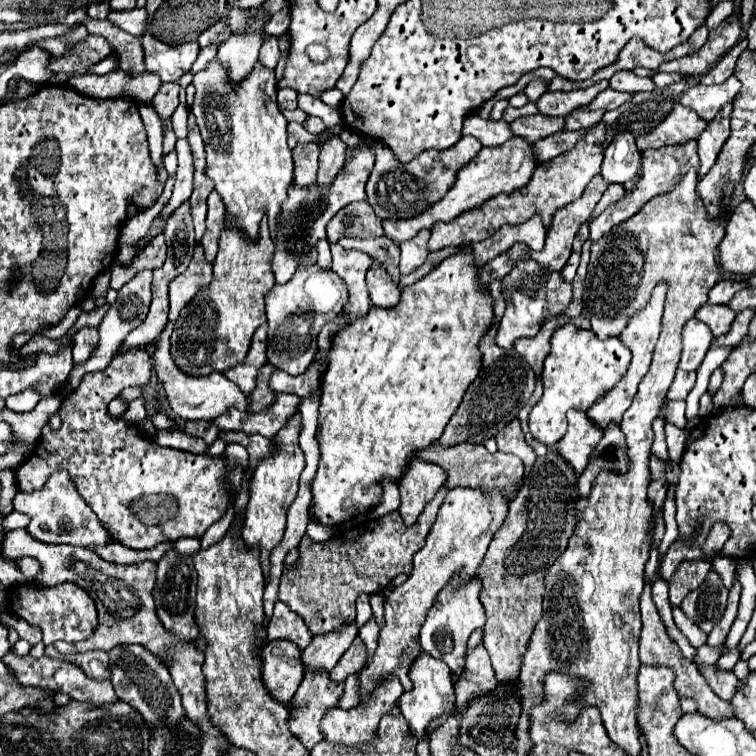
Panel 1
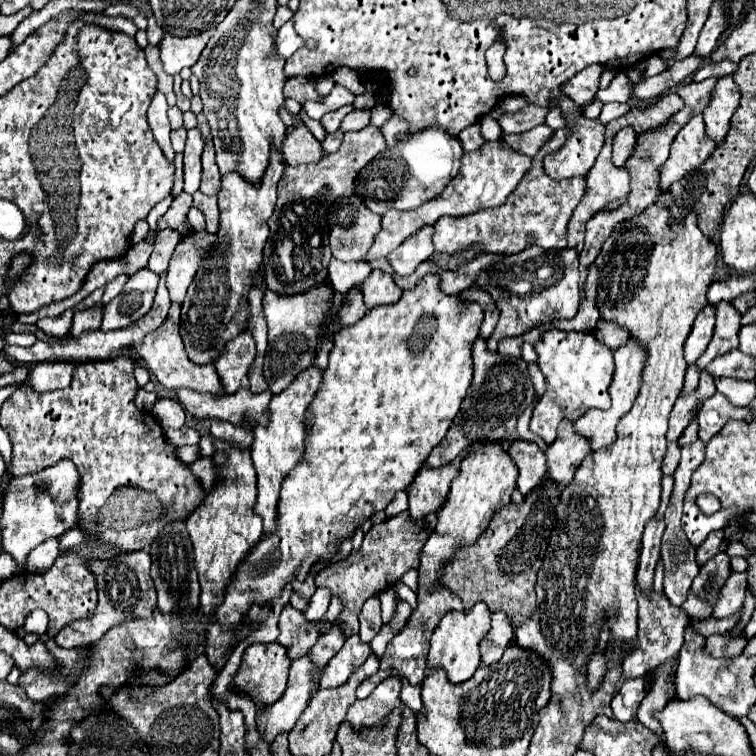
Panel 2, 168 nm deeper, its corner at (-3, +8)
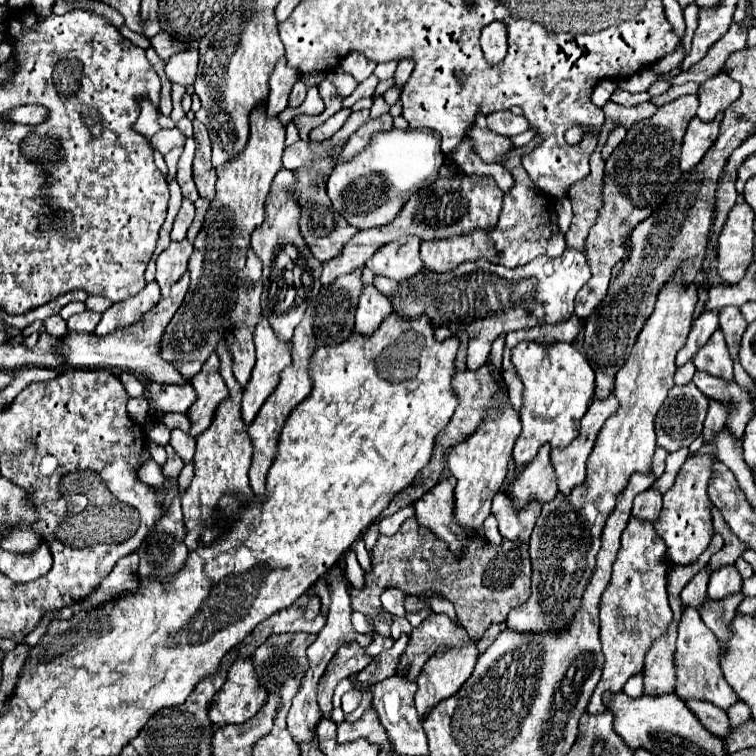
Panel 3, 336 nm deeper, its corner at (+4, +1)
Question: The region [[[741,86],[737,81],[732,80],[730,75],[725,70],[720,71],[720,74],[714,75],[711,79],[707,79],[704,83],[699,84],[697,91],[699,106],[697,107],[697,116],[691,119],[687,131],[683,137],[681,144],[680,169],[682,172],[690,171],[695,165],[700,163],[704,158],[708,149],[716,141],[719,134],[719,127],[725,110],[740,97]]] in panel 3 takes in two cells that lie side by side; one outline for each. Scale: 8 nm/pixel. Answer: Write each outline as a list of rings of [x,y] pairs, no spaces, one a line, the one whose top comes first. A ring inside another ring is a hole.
[[[725,70],[720,71],[720,74],[699,84],[697,116],[702,121],[712,121],[716,114],[725,112],[726,108],[740,97],[740,92],[739,83],[732,80]]]
[[[719,112],[712,121],[702,121],[698,116],[691,119],[681,144],[680,169],[690,171],[700,163],[708,149],[716,141],[725,112]]]

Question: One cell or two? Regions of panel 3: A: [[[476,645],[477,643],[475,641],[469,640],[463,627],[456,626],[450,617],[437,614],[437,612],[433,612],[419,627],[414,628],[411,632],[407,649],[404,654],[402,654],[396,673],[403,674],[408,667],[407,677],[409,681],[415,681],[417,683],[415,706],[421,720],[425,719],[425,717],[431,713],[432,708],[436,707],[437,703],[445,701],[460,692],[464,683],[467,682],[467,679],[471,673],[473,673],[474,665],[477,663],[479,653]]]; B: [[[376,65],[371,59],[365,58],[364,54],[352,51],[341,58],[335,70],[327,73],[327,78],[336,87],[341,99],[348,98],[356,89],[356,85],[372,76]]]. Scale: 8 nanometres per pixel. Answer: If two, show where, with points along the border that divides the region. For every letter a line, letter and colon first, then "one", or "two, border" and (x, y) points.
A: two, border (469, 642), (461, 646), (453, 646), (436, 652), (423, 665), (417, 678), (414, 680)
B: two, border (339, 66), (349, 73), (359, 83)

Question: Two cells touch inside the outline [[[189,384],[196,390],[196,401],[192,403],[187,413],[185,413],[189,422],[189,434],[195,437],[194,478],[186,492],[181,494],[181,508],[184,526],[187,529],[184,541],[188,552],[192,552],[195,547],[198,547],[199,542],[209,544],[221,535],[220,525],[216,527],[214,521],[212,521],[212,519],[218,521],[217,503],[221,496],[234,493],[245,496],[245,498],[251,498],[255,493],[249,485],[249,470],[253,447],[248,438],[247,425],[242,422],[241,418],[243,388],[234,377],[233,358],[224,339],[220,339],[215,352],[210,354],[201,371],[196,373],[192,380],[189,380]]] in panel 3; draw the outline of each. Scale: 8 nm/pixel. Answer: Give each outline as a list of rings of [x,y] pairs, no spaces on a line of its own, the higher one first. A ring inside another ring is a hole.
[[[220,339],[215,353],[220,360],[220,376],[224,379],[229,394],[216,408],[210,427],[195,437],[194,478],[186,492],[181,494],[183,521],[187,529],[184,541],[188,552],[194,551],[199,542],[209,544],[221,535],[220,525],[216,527],[212,521],[218,521],[217,503],[221,496],[234,493],[251,498],[255,495],[249,485],[253,447],[248,438],[247,425],[241,418],[243,388],[234,377],[233,358],[224,339]]]
[[[211,353],[204,362],[201,371],[189,380],[196,390],[196,401],[188,409],[189,434],[198,437],[212,424],[216,408],[228,398],[228,387],[220,376],[220,360],[216,353]]]

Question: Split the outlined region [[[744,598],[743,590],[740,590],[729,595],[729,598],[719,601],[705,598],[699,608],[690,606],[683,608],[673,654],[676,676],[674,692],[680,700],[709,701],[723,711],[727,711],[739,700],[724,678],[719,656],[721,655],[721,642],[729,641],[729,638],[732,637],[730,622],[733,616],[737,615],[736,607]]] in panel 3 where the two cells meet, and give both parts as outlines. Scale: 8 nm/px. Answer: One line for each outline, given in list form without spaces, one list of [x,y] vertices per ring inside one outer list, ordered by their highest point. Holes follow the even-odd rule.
[[[740,590],[733,595],[729,595],[729,598],[719,601],[711,601],[711,599],[705,598],[699,606],[698,611],[702,621],[708,629],[712,630],[719,642],[729,641],[729,638],[732,637],[730,622],[733,616],[737,615],[736,607],[744,598],[743,590]]]
[[[684,607],[681,621],[678,624],[677,638],[673,654],[675,669],[676,696],[683,699],[696,699],[709,701],[719,709],[727,711],[736,704],[738,697],[728,685],[720,668],[719,656],[721,655],[721,642],[716,640],[712,630],[708,629],[700,617],[698,608]]]

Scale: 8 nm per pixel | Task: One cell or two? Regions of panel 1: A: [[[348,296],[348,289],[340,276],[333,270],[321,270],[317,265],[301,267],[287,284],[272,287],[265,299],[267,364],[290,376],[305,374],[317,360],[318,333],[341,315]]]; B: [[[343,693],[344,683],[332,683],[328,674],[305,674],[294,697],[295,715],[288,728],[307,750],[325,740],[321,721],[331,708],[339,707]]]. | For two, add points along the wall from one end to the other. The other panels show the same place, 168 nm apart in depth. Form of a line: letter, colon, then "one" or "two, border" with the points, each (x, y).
A: one
B: one

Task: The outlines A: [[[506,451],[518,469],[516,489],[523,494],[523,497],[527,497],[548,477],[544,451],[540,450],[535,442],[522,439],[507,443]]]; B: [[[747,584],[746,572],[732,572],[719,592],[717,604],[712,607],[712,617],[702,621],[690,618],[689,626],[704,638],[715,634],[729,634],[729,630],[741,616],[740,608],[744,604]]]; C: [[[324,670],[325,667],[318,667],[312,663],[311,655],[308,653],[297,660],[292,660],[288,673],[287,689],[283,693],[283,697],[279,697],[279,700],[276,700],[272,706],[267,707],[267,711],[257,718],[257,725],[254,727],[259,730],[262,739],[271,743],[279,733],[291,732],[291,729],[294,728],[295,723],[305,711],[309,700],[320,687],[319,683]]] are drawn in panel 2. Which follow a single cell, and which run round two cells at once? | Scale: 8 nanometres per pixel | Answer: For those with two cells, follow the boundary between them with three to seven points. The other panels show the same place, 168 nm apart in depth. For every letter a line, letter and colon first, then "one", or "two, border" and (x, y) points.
A: one
B: two, border (739, 609), (727, 617), (720, 619), (712, 617)
C: one

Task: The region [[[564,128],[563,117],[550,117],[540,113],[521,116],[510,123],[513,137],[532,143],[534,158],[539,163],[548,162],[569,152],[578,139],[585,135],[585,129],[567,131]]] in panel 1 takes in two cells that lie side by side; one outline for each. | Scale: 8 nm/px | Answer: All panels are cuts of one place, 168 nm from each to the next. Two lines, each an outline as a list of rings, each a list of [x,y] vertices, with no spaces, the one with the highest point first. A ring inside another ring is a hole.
[[[540,113],[516,118],[510,123],[513,137],[527,140],[528,143],[536,142],[546,136],[551,136],[558,131],[563,131],[565,121],[563,117],[550,117]]]
[[[585,129],[577,131],[558,131],[551,136],[541,138],[532,143],[532,151],[535,153],[535,160],[539,163],[548,162],[569,152],[573,148],[579,138],[585,135]]]

